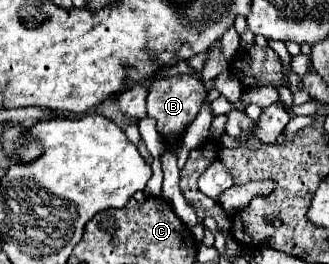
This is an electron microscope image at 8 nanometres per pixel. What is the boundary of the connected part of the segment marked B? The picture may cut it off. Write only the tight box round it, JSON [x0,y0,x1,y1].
[147,75,205,147]

